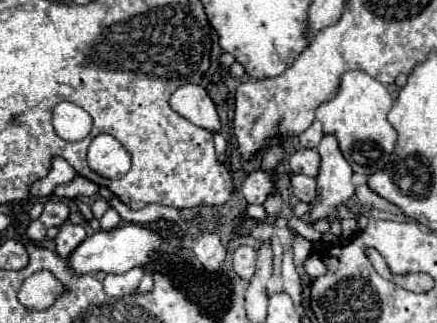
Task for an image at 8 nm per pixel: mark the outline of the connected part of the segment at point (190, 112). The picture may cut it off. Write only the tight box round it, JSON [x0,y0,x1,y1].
[171,85,221,133]

